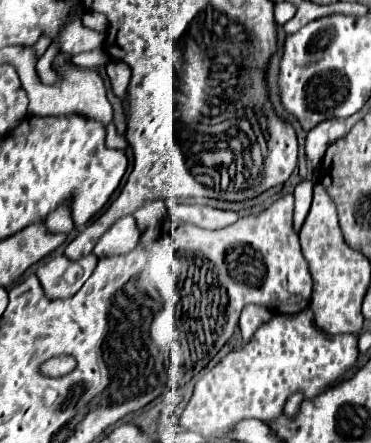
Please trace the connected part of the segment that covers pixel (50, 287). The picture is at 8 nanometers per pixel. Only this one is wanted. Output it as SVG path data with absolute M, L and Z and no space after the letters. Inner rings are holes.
M94 253L84 255L78 261L70 261L68 257L60 255L42 263L36 269L36 275L50 299L62 299L62 297L74 295L86 283L96 263L98 263L98 257Z

